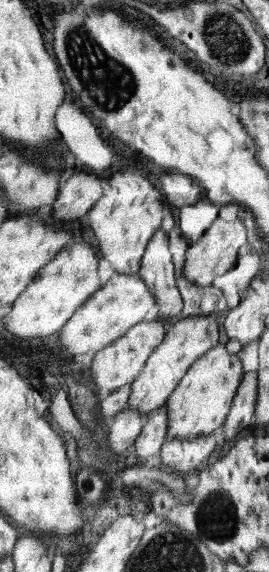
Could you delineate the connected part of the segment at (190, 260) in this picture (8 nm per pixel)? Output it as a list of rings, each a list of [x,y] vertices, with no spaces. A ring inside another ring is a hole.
[[[218,219],[206,234],[198,241],[189,241],[189,247],[185,254],[184,271],[189,280],[194,282],[198,287],[212,286],[214,279],[220,277],[223,273],[234,268],[236,258],[238,258],[238,249],[246,244],[246,229],[240,219],[232,221],[223,221]]]

